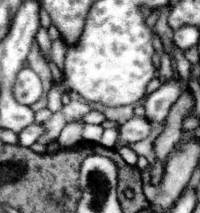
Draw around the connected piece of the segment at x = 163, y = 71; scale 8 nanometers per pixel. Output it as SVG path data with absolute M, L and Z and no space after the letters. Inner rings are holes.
M164 54L162 60L160 60L160 82L166 84L172 76L174 76L174 70L172 70L172 64L170 64L170 56Z

